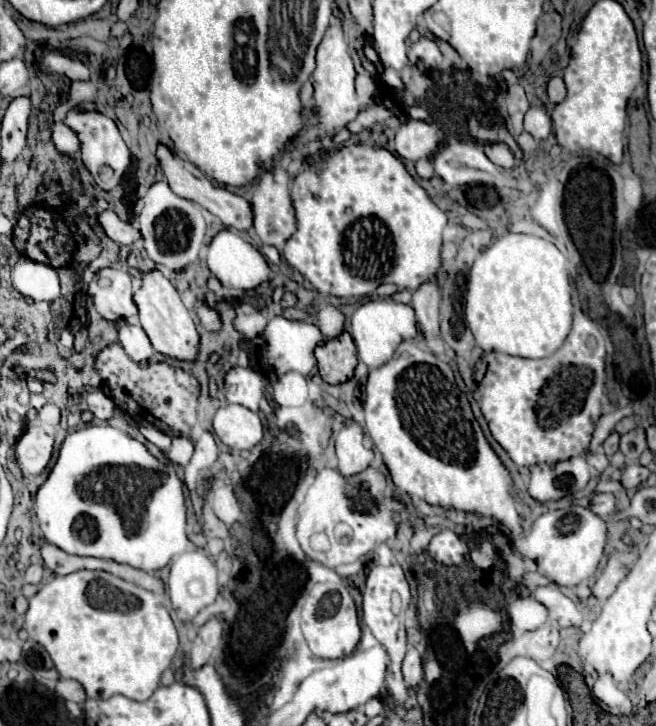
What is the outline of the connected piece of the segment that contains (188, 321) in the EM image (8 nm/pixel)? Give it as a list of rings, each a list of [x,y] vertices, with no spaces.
[[[152,269],[152,271],[144,273],[140,289],[134,293],[132,299],[140,313],[140,325],[146,331],[146,335],[152,341],[156,351],[172,355],[176,359],[188,359],[188,361],[196,359],[200,337],[198,337],[196,325],[194,325],[194,319],[190,315],[190,311],[186,309],[186,305],[182,303],[178,291],[174,289],[174,285],[168,281],[168,277],[162,271]]]

